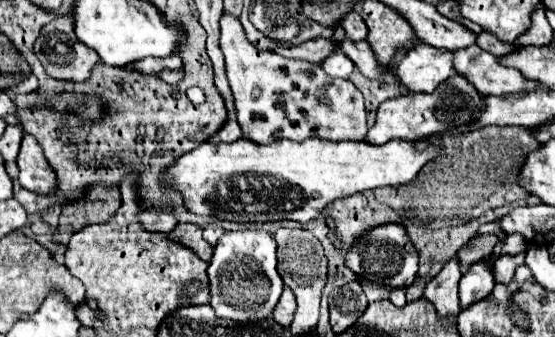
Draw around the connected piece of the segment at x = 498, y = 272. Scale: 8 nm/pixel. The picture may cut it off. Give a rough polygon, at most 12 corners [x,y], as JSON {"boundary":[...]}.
{"boundary":[[501,255],[493,263],[495,283],[507,285],[515,273],[515,257]]}

